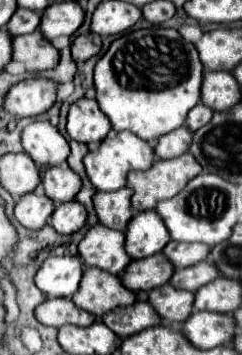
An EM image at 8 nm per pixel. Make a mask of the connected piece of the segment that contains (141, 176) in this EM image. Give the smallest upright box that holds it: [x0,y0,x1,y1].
[126,153,202,213]

